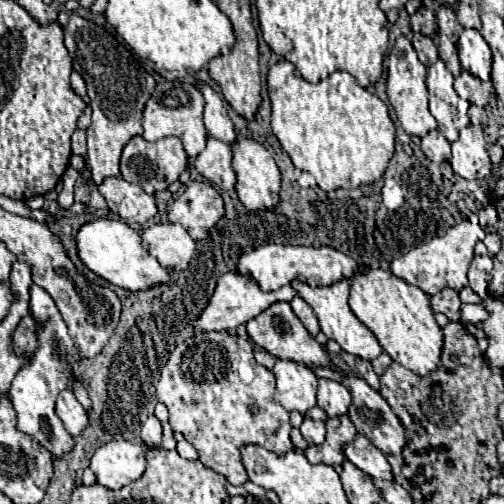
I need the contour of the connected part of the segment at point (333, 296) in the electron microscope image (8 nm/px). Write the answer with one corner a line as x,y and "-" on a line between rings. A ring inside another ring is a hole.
343,279
339,283
333,283
329,287
307,287
305,283
293,281
293,287
297,289
299,297
305,299
311,305
311,309
315,311
315,315
319,319
319,325
321,325
321,331
329,339
337,341
343,351
347,351
355,357
367,359
367,361
373,361
375,357
379,357
383,353
383,349
381,349
379,341
375,339
375,335
349,309
349,303
347,303
347,299
349,299
349,281
347,279

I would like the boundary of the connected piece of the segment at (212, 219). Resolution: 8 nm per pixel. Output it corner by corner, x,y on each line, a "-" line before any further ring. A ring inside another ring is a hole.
191,181
185,191
173,201
167,219
179,223
195,241
205,241
209,229
223,217
223,199
219,191
207,181

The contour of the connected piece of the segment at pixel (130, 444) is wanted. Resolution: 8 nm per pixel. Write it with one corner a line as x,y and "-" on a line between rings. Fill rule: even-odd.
111,441
91,457
91,469
97,481
109,489
121,489
137,481
145,465
145,447
139,441

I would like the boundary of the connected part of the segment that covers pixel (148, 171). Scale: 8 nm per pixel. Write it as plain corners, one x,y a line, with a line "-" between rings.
133,137
125,147
121,155
121,177
129,183
139,185
145,193
153,195
157,191
165,191
187,167
187,153
181,145
181,139
177,137
165,137
161,141
149,143
143,137

